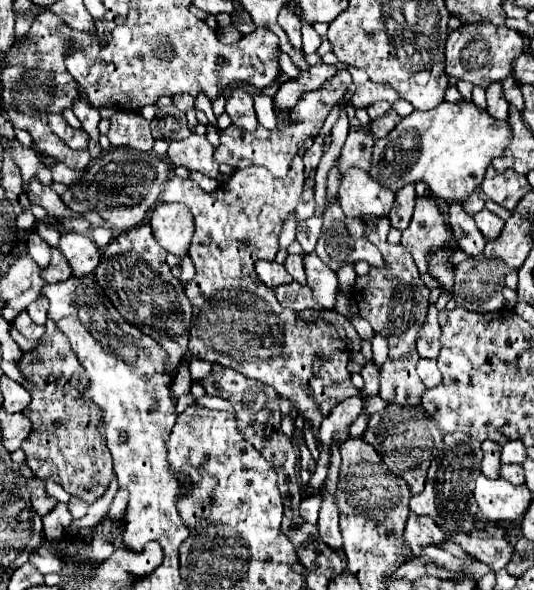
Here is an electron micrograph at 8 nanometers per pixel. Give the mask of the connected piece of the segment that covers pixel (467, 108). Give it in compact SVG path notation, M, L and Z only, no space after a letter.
M471 101L441 103L431 111L413 111L397 127L373 145L373 169L377 181L387 181L393 191L409 183L427 183L433 197L463 203L479 189L493 157L509 143L509 123L493 119Z

